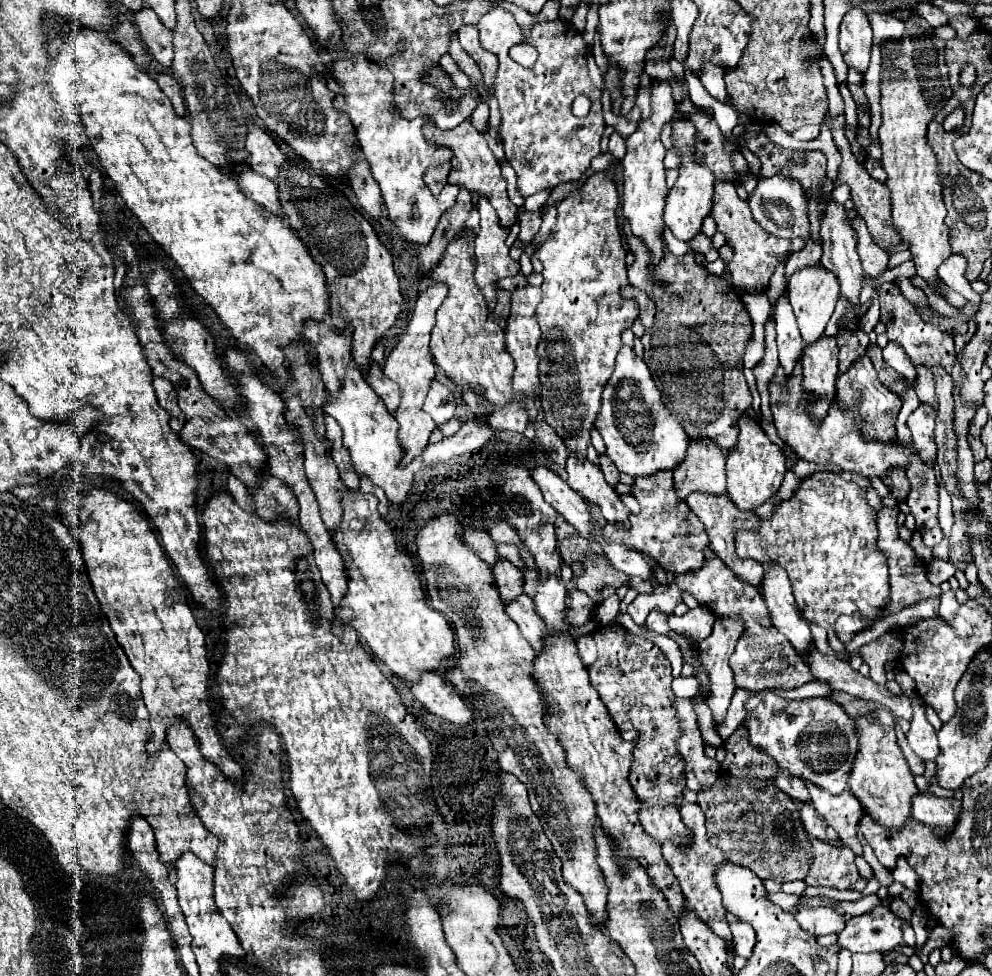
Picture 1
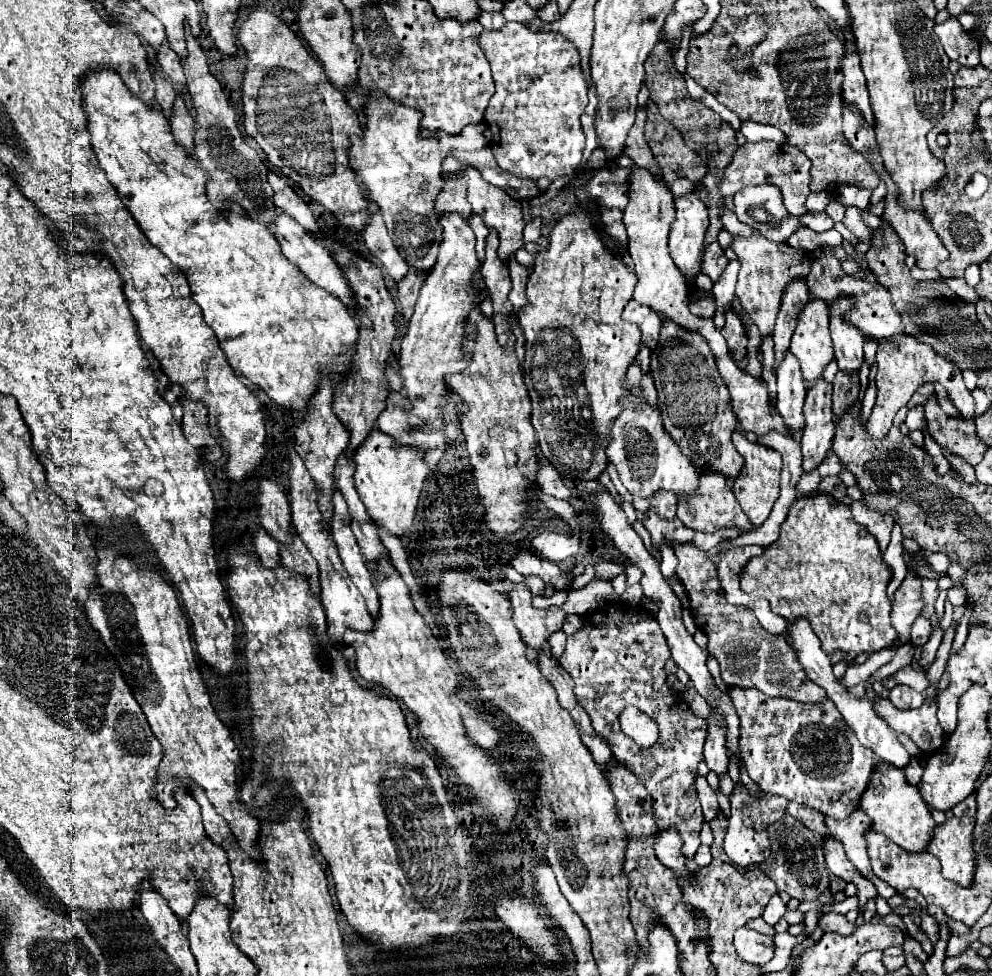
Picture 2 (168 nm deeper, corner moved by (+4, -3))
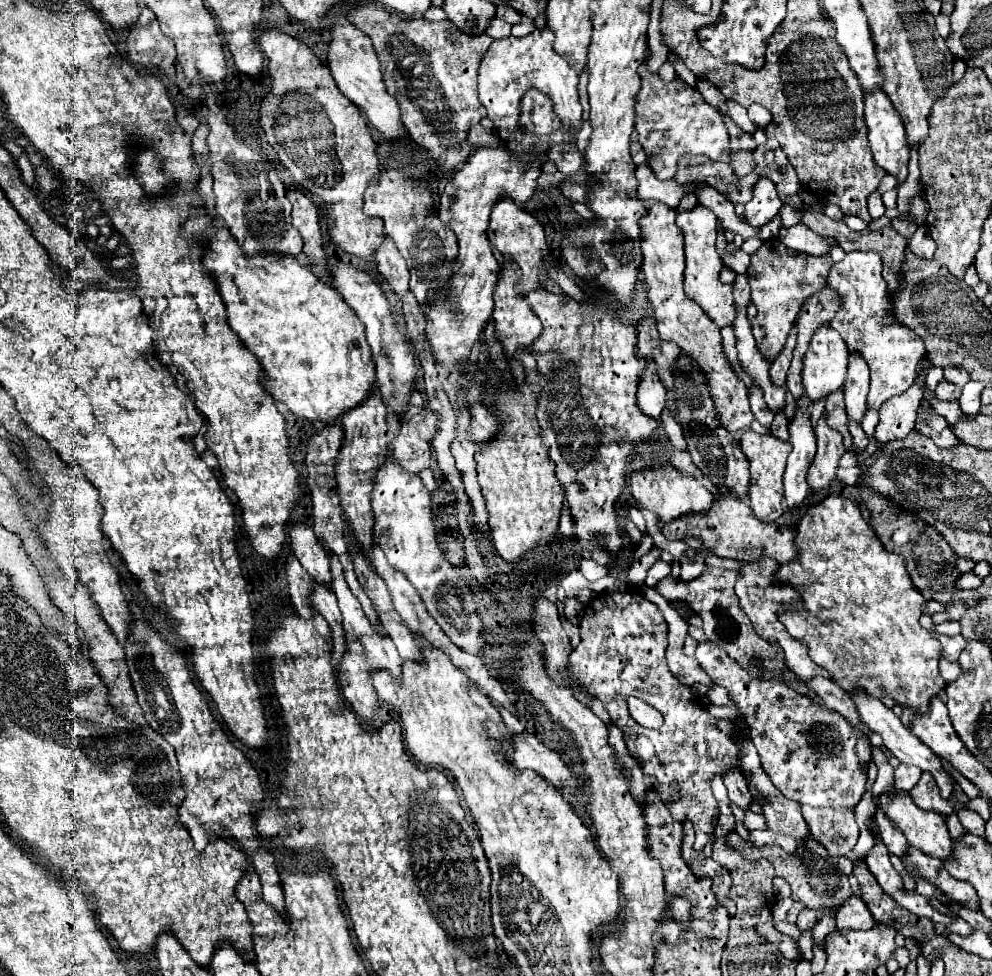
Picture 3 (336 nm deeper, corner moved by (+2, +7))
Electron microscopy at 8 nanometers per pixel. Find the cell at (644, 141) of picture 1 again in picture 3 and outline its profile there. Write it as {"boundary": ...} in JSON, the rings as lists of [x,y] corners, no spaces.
{"boundary":[[[657,202],[649,208],[649,214],[641,218],[641,250],[643,250],[643,266],[641,272],[649,286],[649,300],[655,310],[655,324],[659,336],[667,342],[675,342],[681,352],[701,368],[707,376],[709,394],[715,404],[715,414],[721,424],[735,434],[741,424],[751,424],[753,414],[749,410],[747,386],[741,386],[737,374],[731,370],[727,356],[723,354],[719,328],[711,322],[711,318],[683,292],[683,270],[685,270],[685,254],[683,254],[683,236],[675,226],[675,210]]]}

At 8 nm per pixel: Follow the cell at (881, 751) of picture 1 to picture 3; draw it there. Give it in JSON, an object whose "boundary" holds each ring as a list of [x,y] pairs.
{"boundary":[[[895,792],[891,796],[881,796],[881,808],[901,828],[901,832],[905,834],[905,838],[909,840],[909,844],[913,848],[921,850],[923,854],[941,858],[941,860],[949,860],[951,858],[951,854],[953,854],[953,840],[949,836],[945,816],[941,816],[937,812],[927,812],[927,810],[917,808],[907,792]]]}

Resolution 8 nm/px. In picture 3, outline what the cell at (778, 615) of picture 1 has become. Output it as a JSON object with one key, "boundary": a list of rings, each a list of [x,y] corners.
{"boundary":[[[859,690],[857,694],[853,694],[851,698],[853,698],[853,702],[857,704],[863,722],[865,722],[873,732],[879,732],[879,734],[883,736],[883,746],[889,748],[889,750],[899,758],[899,762],[903,762],[903,764],[915,764],[915,766],[919,766],[923,772],[929,772],[929,774],[937,780],[939,790],[941,790],[941,796],[951,800],[951,796],[953,796],[953,780],[951,780],[951,776],[947,774],[947,770],[943,768],[941,758],[939,758],[937,754],[933,754],[933,752],[929,750],[929,746],[925,746],[911,730],[907,730],[907,728],[901,724],[899,716],[895,716],[895,712],[889,710],[881,700],[875,700],[875,698],[867,696],[867,694],[861,692],[861,690]]]}

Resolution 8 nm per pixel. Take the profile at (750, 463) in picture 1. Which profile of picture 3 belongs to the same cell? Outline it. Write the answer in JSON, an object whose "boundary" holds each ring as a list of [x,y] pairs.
{"boundary":[[[745,430],[741,434],[741,450],[751,464],[751,486],[749,486],[749,500],[755,518],[761,522],[775,522],[783,510],[783,470],[785,460],[789,456],[789,442],[779,440],[771,434],[757,434],[753,430]]]}

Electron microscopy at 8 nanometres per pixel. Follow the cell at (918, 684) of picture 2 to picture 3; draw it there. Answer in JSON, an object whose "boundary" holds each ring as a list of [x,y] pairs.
{"boundary":[[[941,658],[941,676],[947,682],[953,682],[959,674],[961,674],[961,664],[959,662],[949,662],[949,660]]]}

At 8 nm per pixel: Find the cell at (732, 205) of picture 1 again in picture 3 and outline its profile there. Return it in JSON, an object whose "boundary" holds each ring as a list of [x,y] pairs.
{"boundary":[[[763,246],[761,250],[757,250],[751,256],[751,266],[747,270],[751,298],[757,306],[757,316],[751,322],[751,328],[757,348],[761,350],[767,362],[773,362],[785,348],[785,340],[791,328],[795,326],[801,304],[805,302],[805,298],[813,296],[825,286],[827,274],[833,266],[831,256],[809,256],[803,252],[789,250],[787,246],[783,246],[783,254],[779,254],[777,248],[779,246]]]}

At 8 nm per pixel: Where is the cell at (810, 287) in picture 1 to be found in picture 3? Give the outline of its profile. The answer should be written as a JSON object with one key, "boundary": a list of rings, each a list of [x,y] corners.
{"boundary":[[[825,324],[813,334],[803,362],[803,386],[811,402],[843,390],[849,352],[843,338]]]}

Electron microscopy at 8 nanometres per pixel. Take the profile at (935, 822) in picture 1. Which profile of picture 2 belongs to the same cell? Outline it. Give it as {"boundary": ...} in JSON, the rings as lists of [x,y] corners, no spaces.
{"boundary":[[[949,818],[943,824],[937,824],[931,830],[931,844],[927,850],[935,854],[943,864],[943,876],[955,884],[971,886],[975,870],[975,854],[971,848],[973,842],[973,818]]]}

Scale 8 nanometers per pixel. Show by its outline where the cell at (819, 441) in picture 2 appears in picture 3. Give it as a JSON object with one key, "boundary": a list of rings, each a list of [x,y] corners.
{"boundary":[[[823,414],[815,426],[817,434],[817,454],[809,468],[807,484],[811,492],[819,492],[827,488],[835,480],[835,472],[839,468],[839,458],[845,454],[841,434],[827,426],[827,416]]]}

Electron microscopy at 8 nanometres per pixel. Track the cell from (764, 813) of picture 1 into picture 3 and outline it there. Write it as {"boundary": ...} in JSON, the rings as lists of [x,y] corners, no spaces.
{"boundary":[[[807,840],[805,844],[801,844],[797,848],[795,854],[787,854],[779,846],[773,846],[767,850],[761,850],[761,858],[767,858],[773,864],[775,874],[785,878],[789,882],[793,894],[797,894],[807,908],[815,910],[817,916],[835,916],[837,906],[841,906],[841,902],[847,902],[853,896],[849,878],[839,870],[837,860],[831,858],[827,854],[827,850],[823,846],[819,846],[817,842]]]}

